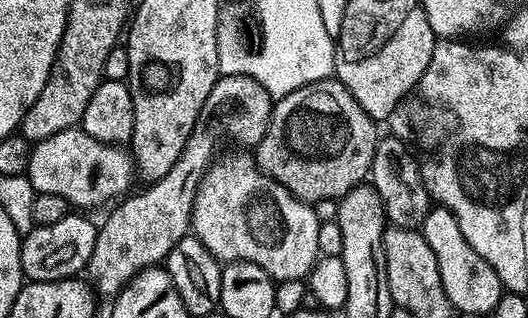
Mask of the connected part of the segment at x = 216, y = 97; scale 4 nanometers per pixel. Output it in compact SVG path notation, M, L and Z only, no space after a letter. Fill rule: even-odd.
M218 75L203 110L199 110L197 125L193 128L183 154L156 182L145 186L138 196L129 194L105 221L100 221L95 238L95 250L87 265L87 276L102 297L112 298L129 283L132 276L145 268L160 265L179 238L190 235L193 223L193 199L201 175L214 157L215 144L220 136L234 136L245 144L256 146L267 134L273 117L274 97L250 76Z

